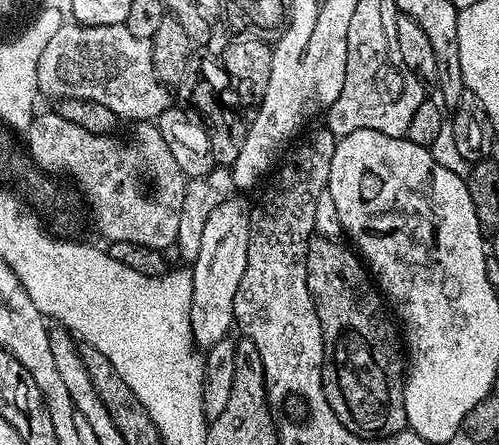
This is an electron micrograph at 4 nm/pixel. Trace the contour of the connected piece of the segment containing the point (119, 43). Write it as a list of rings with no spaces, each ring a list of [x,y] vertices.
[[[65,22],[37,62],[37,82],[40,93],[60,100],[88,100],[113,110],[120,121],[158,121],[159,115],[172,107],[172,89],[157,78],[151,61],[151,45],[141,38],[133,38],[126,24],[93,26]]]

